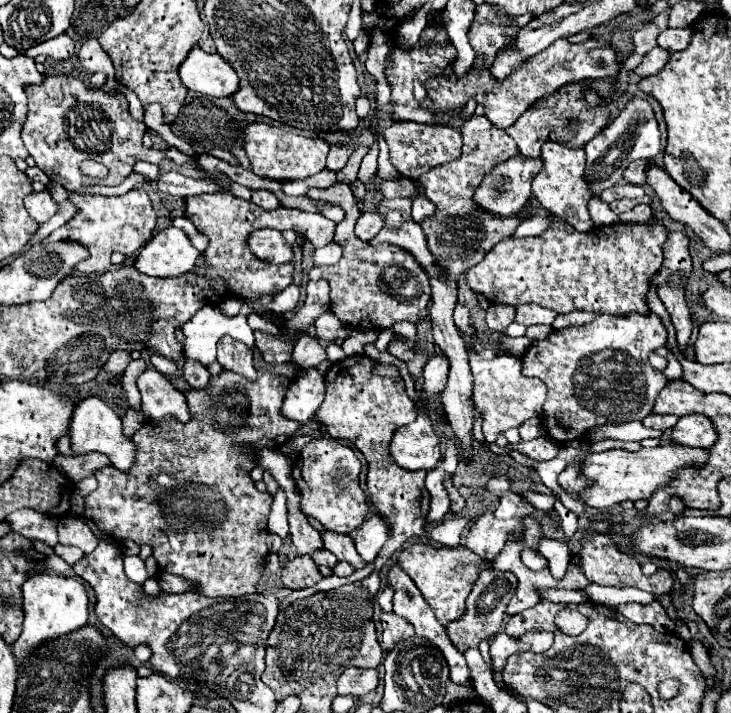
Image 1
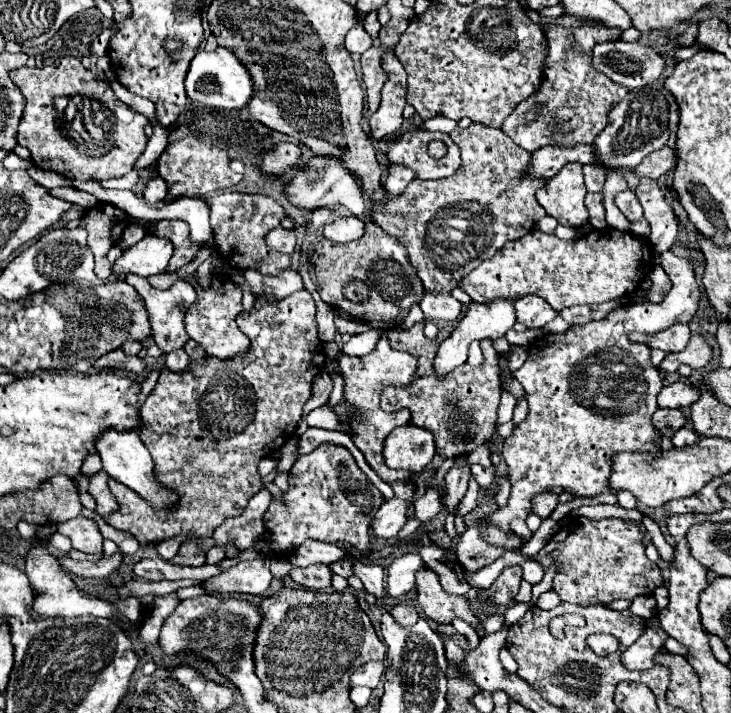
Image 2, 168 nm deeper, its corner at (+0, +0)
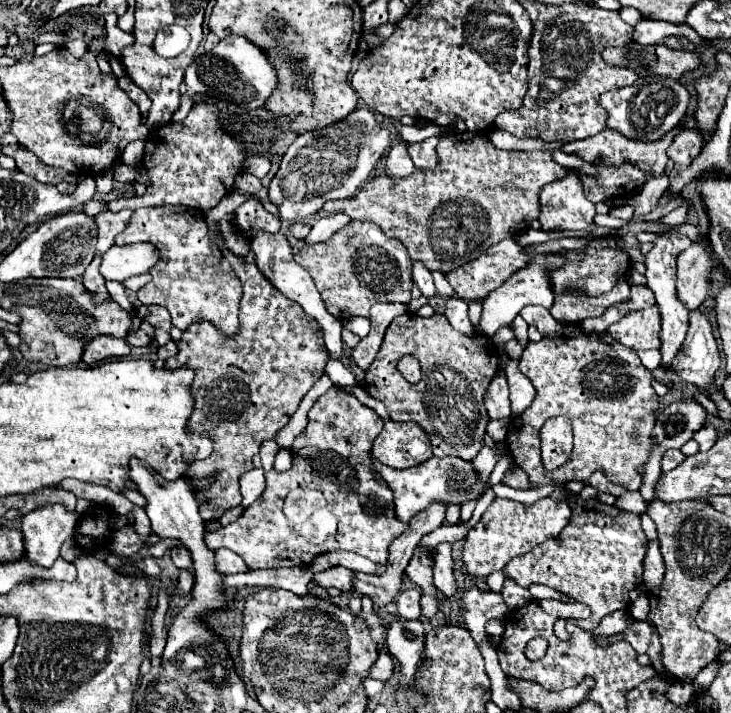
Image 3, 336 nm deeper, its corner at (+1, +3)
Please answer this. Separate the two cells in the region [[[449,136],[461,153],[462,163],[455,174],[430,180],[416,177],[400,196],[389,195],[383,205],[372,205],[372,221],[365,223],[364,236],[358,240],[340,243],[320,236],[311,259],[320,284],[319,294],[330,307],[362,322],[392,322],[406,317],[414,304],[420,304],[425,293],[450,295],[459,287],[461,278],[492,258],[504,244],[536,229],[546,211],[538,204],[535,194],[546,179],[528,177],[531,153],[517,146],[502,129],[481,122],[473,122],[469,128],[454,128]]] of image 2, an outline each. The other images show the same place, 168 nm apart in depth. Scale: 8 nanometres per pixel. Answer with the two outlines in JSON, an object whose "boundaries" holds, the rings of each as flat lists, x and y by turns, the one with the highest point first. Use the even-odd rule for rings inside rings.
{"boundaries":[[[473,122,469,128,454,128,449,136,461,153,462,163,455,174,430,180,416,177,400,196,389,195,383,205,371,206,372,221,406,247,410,263,415,268,425,293,432,295,450,295,454,288,459,287,461,278,480,267,484,260,492,258,507,242,519,240,536,229,536,224,546,214,535,196,546,179,528,177,527,165,531,153,517,146,502,129]],[[375,222,365,223,364,236,352,242,333,242,323,236,319,239,311,259,315,263,317,283,320,284,319,294,333,309,344,311,362,322,392,322,396,318,406,317,414,304,420,304,425,290,410,263,406,247,390,234,386,234]]]}

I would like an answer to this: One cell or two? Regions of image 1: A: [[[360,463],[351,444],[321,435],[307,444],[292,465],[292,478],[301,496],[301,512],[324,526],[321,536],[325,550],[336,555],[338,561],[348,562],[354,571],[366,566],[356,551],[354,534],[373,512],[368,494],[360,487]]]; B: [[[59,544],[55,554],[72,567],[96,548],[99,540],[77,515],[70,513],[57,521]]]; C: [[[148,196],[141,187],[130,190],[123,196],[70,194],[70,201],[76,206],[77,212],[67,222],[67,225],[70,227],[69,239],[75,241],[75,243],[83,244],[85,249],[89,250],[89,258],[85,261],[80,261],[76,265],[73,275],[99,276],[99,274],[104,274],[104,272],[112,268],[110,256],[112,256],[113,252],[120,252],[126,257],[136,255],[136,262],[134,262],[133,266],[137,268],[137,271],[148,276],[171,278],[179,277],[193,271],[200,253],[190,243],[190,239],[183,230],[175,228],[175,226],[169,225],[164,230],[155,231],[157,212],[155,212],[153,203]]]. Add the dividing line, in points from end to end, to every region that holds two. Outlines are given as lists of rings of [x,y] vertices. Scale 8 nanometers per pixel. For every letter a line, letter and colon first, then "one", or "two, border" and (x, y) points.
A: two, border (325, 531), (328, 530), (353, 536)
B: two, border (59, 543), (76, 545), (86, 554)
C: two, border (155, 231), (145, 243), (136, 254)

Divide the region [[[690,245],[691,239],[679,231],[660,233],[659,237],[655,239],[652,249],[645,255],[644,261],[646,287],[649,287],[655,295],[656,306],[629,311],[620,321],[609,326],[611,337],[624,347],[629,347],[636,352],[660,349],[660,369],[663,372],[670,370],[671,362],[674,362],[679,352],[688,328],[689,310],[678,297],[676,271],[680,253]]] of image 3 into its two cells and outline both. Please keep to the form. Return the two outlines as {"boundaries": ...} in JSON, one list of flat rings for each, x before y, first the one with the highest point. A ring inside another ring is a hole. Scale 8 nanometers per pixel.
{"boundaries":[[[663,231,655,239,652,249,645,255,644,275,647,278,647,286,655,295,656,307,660,313,660,369,661,371,670,370,671,362,674,362,680,345,683,344,688,328,689,310,683,305,678,297,677,289,677,261,680,253,690,247,691,239,679,233,679,231]],[[651,306,643,310,632,310,620,321,609,326,609,333,620,345,631,350,660,349,659,308]]]}

